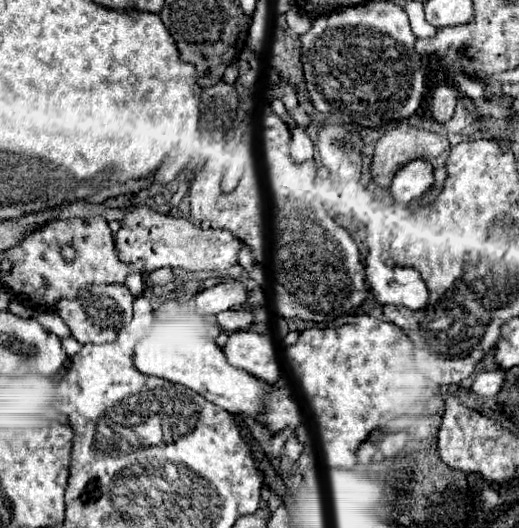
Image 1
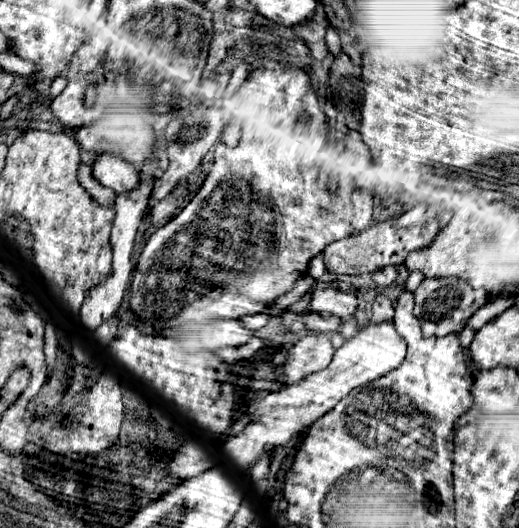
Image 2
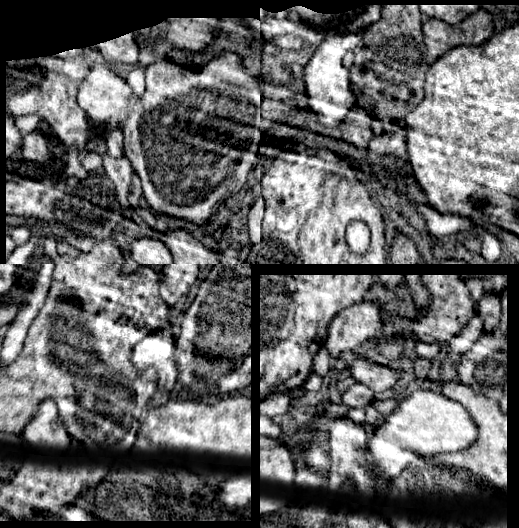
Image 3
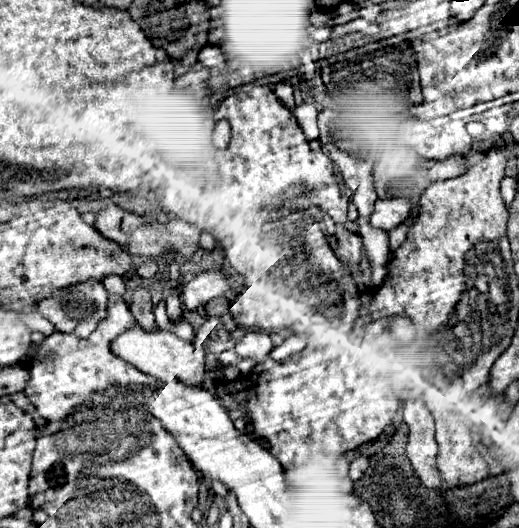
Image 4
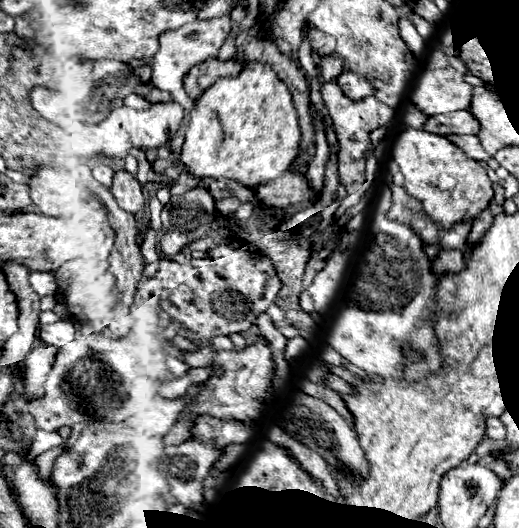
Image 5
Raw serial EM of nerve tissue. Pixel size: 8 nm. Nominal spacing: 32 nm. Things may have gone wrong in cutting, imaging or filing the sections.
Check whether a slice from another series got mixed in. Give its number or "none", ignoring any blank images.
5

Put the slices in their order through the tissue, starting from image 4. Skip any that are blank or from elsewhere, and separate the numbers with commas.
4, 2, 1, 3

